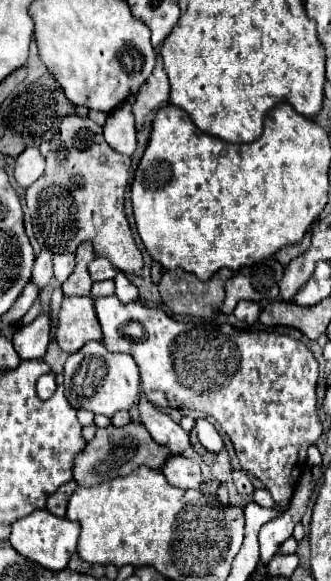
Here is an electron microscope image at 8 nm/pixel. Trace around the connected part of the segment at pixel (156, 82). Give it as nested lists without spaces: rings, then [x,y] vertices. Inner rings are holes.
[[[158,57],[152,75],[150,75],[148,81],[140,87],[140,91],[138,91],[138,95],[136,95],[136,101],[134,101],[134,107],[132,107],[136,131],[142,131],[142,127],[144,127],[146,109],[158,107],[158,105],[162,105],[162,103],[168,101],[168,91],[170,91],[170,87],[168,87],[168,77],[166,77],[164,67],[162,67],[162,61],[160,61],[160,57]]]

